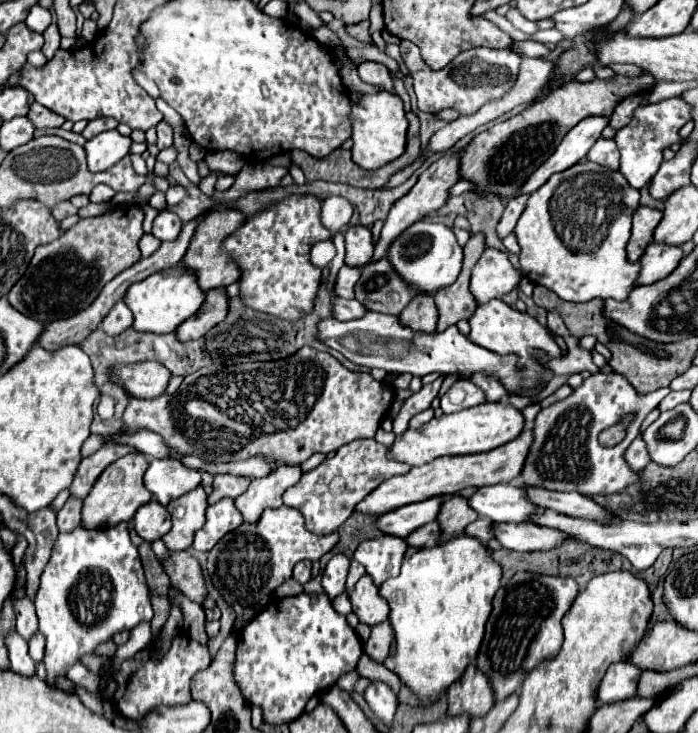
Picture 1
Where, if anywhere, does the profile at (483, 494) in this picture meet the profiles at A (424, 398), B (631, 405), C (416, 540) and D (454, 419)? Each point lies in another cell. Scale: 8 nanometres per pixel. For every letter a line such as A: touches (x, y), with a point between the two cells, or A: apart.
A: apart
B: touches (520, 484)
C: apart
D: apart

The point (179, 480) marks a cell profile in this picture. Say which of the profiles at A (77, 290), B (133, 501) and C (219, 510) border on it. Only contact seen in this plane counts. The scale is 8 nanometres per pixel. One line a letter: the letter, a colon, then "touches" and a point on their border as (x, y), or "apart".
A: apart
B: touches (143, 480)
C: apart

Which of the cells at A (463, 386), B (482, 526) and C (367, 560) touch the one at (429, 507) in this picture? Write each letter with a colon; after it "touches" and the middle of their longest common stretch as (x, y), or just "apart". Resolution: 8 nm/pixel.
A: apart
B: apart
C: touches (393, 535)

